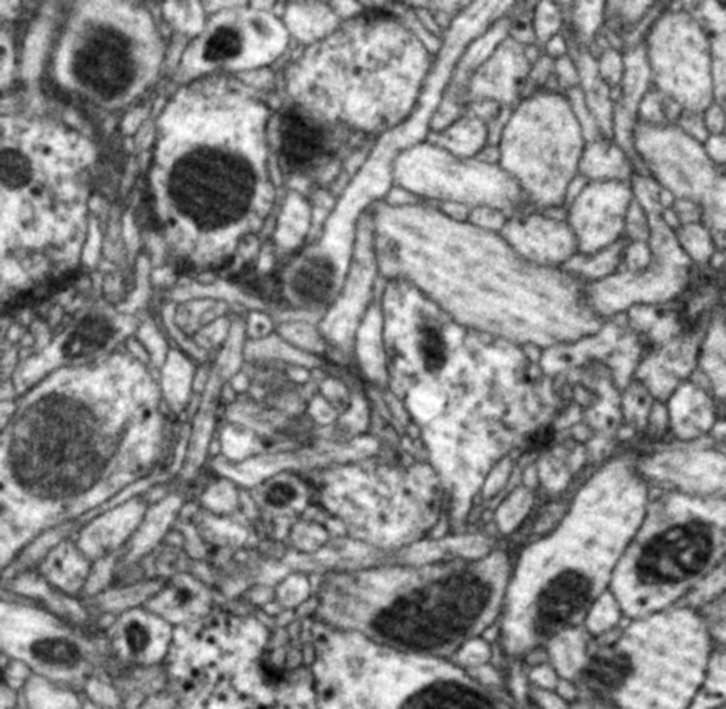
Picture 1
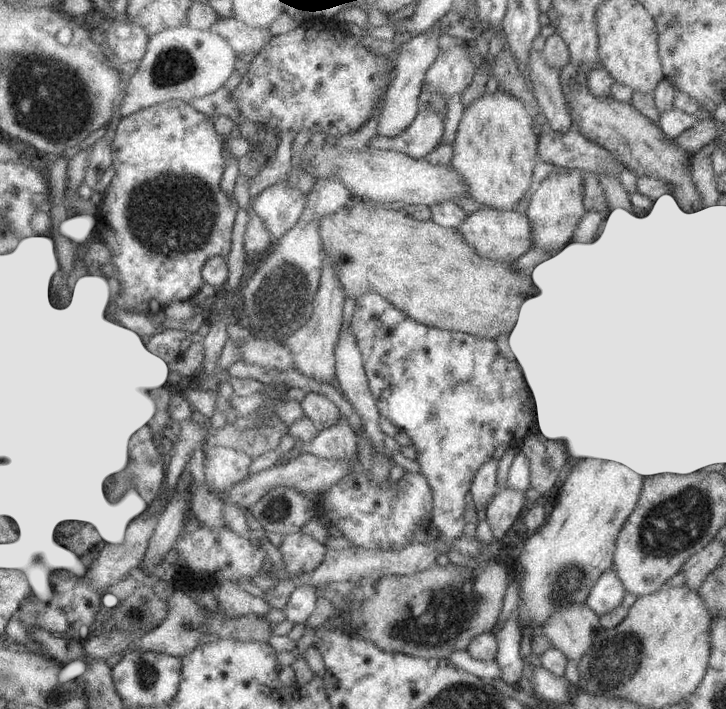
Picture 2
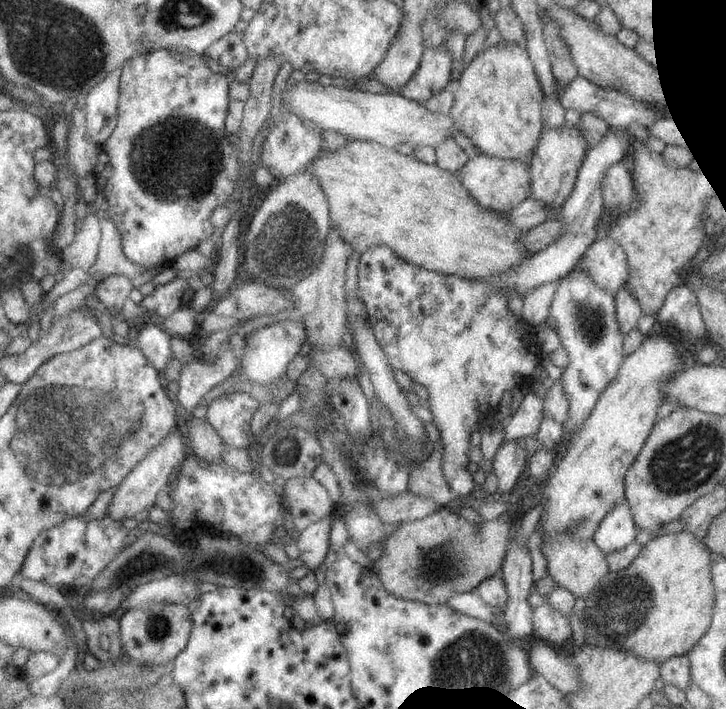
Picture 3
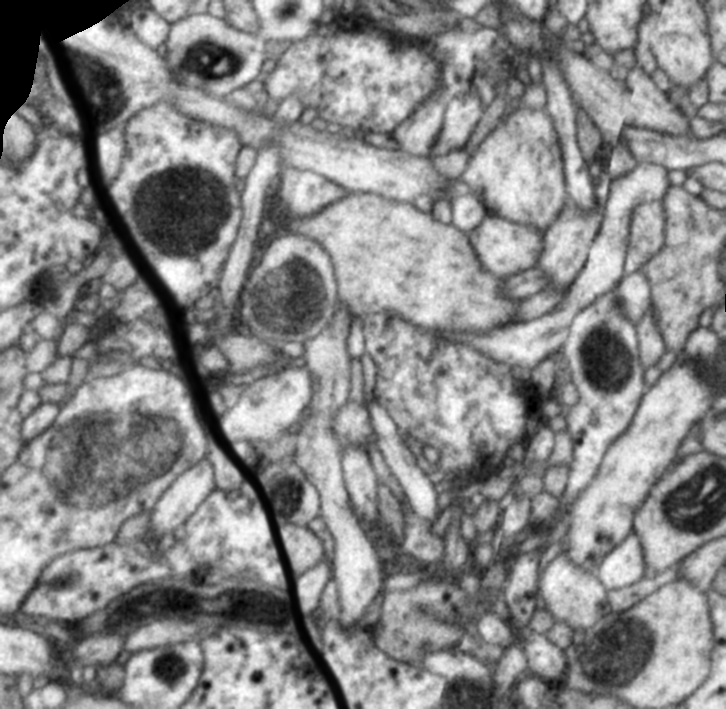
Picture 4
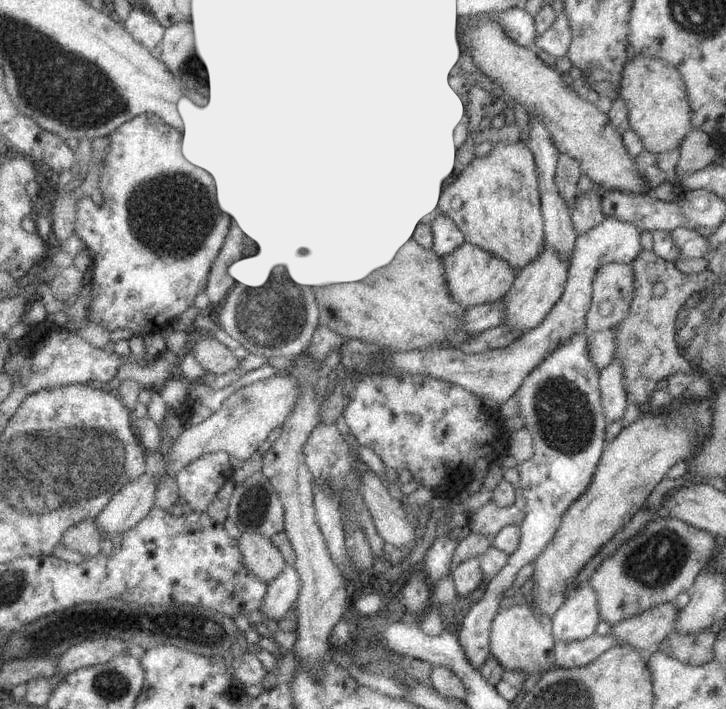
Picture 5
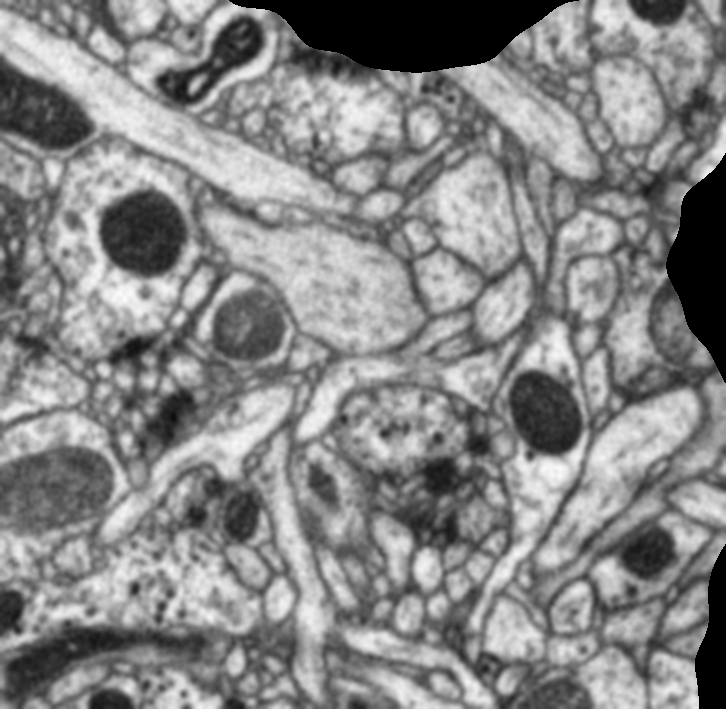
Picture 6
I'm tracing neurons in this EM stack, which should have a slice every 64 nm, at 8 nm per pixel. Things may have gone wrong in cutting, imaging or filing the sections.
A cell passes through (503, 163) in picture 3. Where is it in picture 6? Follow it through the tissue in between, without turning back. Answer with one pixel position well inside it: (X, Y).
(444, 284)

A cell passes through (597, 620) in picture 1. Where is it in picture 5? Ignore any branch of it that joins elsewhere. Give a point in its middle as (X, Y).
(577, 619)

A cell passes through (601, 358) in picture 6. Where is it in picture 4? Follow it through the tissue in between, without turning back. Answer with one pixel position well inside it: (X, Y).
(651, 348)

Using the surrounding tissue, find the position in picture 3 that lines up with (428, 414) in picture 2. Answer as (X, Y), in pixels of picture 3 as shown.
(436, 359)

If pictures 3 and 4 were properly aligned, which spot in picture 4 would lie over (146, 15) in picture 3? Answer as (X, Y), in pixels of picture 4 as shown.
(164, 63)

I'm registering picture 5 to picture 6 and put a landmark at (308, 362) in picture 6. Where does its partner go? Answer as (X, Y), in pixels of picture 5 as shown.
(327, 352)

